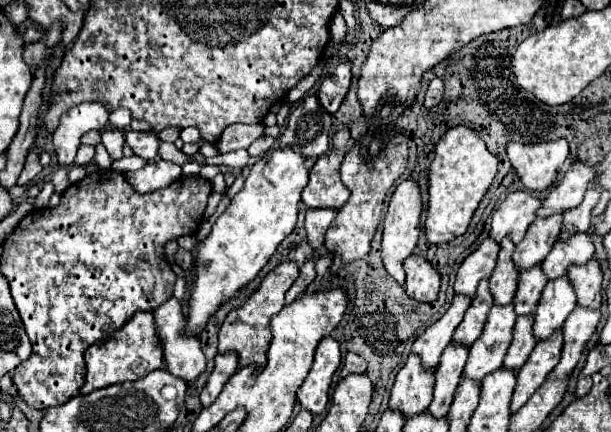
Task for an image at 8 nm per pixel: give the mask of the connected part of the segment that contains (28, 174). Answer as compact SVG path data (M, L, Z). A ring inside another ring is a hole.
M29 151L29 155L27 155L27 161L25 161L25 167L23 167L23 171L21 171L21 175L19 175L19 179L17 179L17 185L25 185L25 183L29 183L31 179L35 179L39 173L41 173L41 163L39 163L39 157L37 157L37 153L35 151Z

